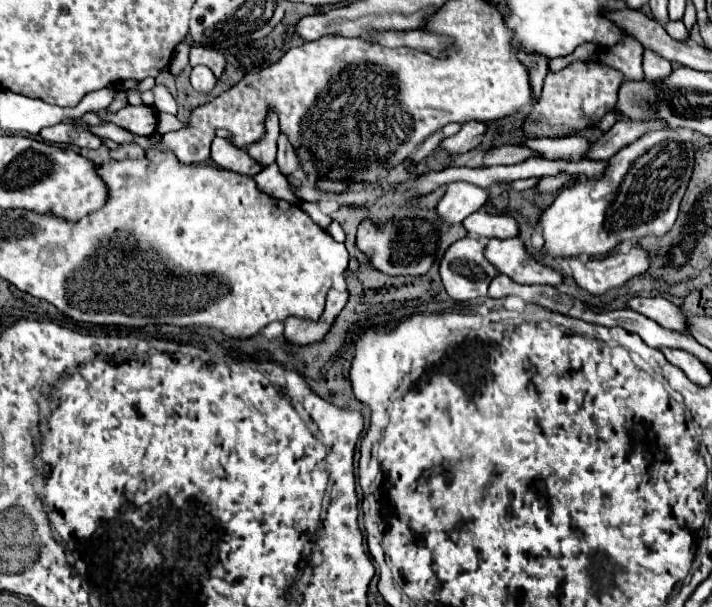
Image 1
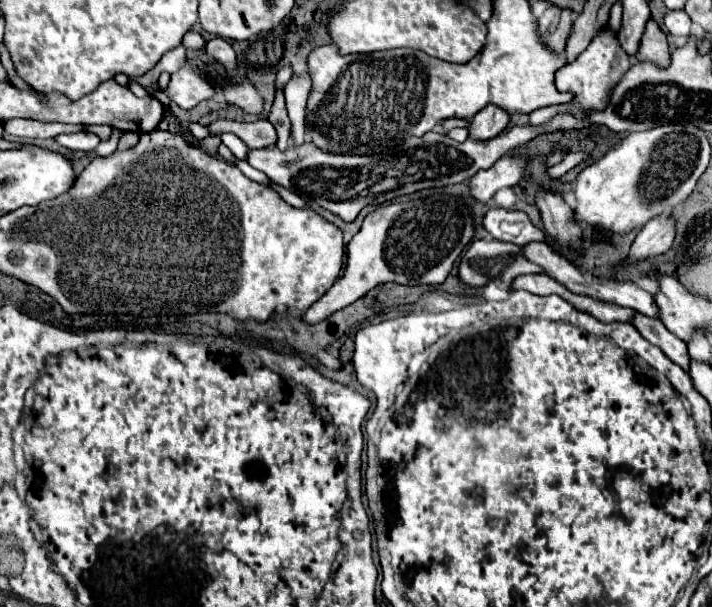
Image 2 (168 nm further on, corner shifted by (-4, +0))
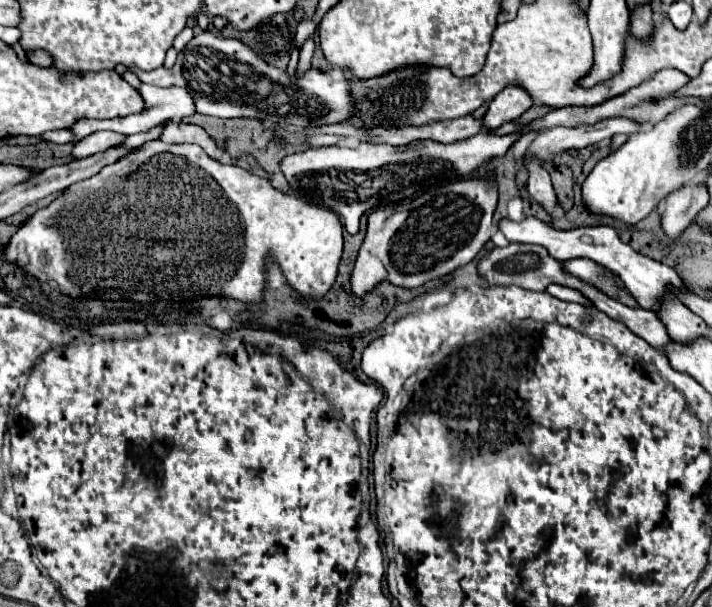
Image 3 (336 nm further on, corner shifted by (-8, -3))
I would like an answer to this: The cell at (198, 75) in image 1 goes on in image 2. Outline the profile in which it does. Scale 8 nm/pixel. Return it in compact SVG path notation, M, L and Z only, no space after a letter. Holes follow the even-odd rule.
M181 68L175 74L171 74L167 86L169 98L175 100L183 110L195 108L199 102L211 98L213 92L215 88L211 88L211 84L207 84L207 80L199 76L199 72L191 72L191 68Z

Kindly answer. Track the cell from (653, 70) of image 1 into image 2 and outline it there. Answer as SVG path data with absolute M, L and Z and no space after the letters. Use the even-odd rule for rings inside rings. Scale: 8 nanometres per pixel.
M649 18L647 26L645 26L645 34L641 38L639 50L635 54L635 58L639 62L655 62L655 64L663 64L663 68L667 66L669 60L669 42L667 36L661 32L661 28L657 26L657 22L653 18Z

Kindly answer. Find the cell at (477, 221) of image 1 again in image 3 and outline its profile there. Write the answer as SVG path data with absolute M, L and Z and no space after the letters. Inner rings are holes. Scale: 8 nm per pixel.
M525 217L523 221L501 219L499 231L503 231L503 235L511 243L535 243L535 245L545 247L549 251L549 255L555 257L557 261L575 259L575 257L593 259L595 263L599 263L599 265L607 267L609 271L613 271L615 275L619 275L619 279L625 283L625 287L631 291L631 295L635 295L637 303L643 309L659 311L659 307L663 305L663 299L667 295L675 295L675 291L681 291L681 293L685 291L685 283L681 281L681 277L677 275L677 271L673 267L667 267L663 263L657 263L649 257L635 253L627 243L623 243L619 239L617 231L609 225L593 225L593 227L579 227L579 229L571 229L571 231L557 231L535 217Z

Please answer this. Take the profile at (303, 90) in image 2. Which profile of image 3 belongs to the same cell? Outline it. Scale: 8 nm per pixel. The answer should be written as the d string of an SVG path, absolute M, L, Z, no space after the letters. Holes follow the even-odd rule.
M309 39L309 41L307 41L307 43L301 47L299 65L297 65L297 71L299 71L299 75L303 75L303 71L309 71L309 69L311 69L313 51L315 51L315 43L313 43L313 39Z

